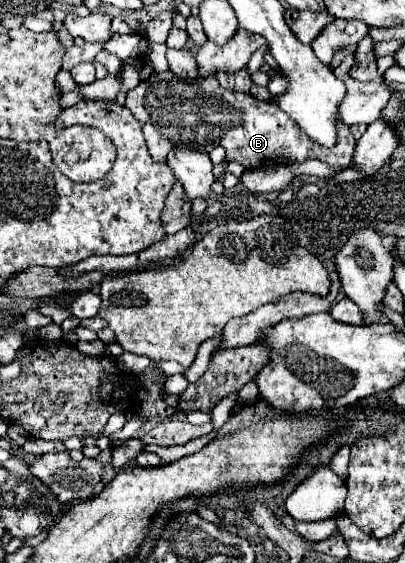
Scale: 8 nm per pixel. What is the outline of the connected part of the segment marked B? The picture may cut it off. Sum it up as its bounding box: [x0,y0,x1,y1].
[126,70,356,172]

